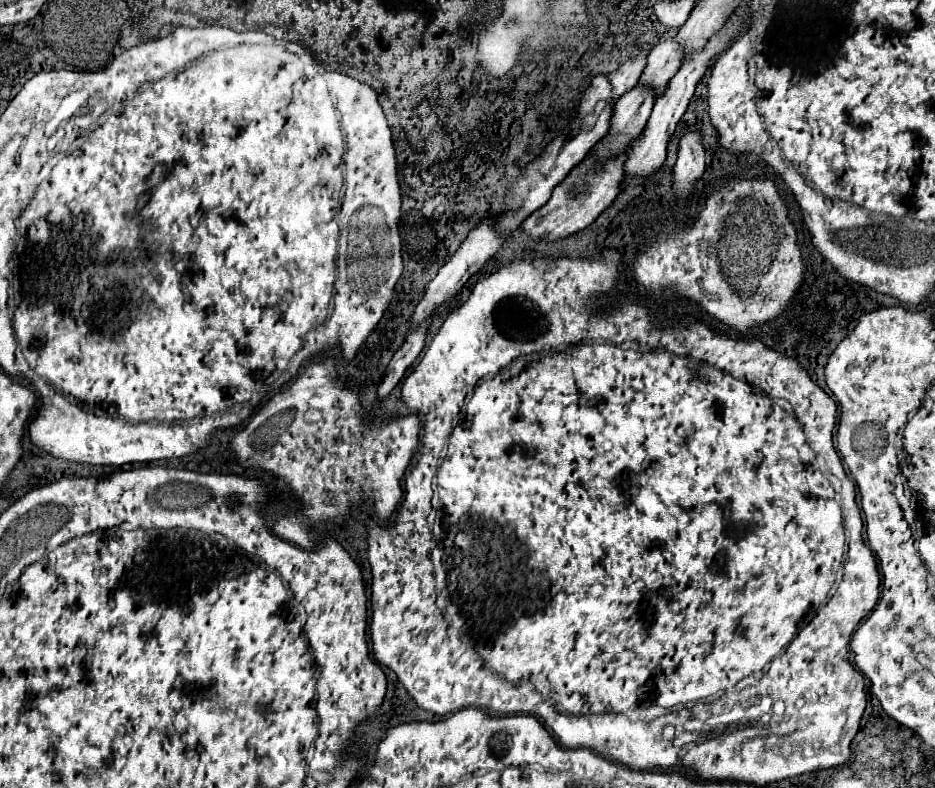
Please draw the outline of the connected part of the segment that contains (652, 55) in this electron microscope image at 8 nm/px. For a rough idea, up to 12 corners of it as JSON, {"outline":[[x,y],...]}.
{"outline":[[672,39],[648,53],[638,79],[654,97],[668,89],[680,69],[680,45]]}

